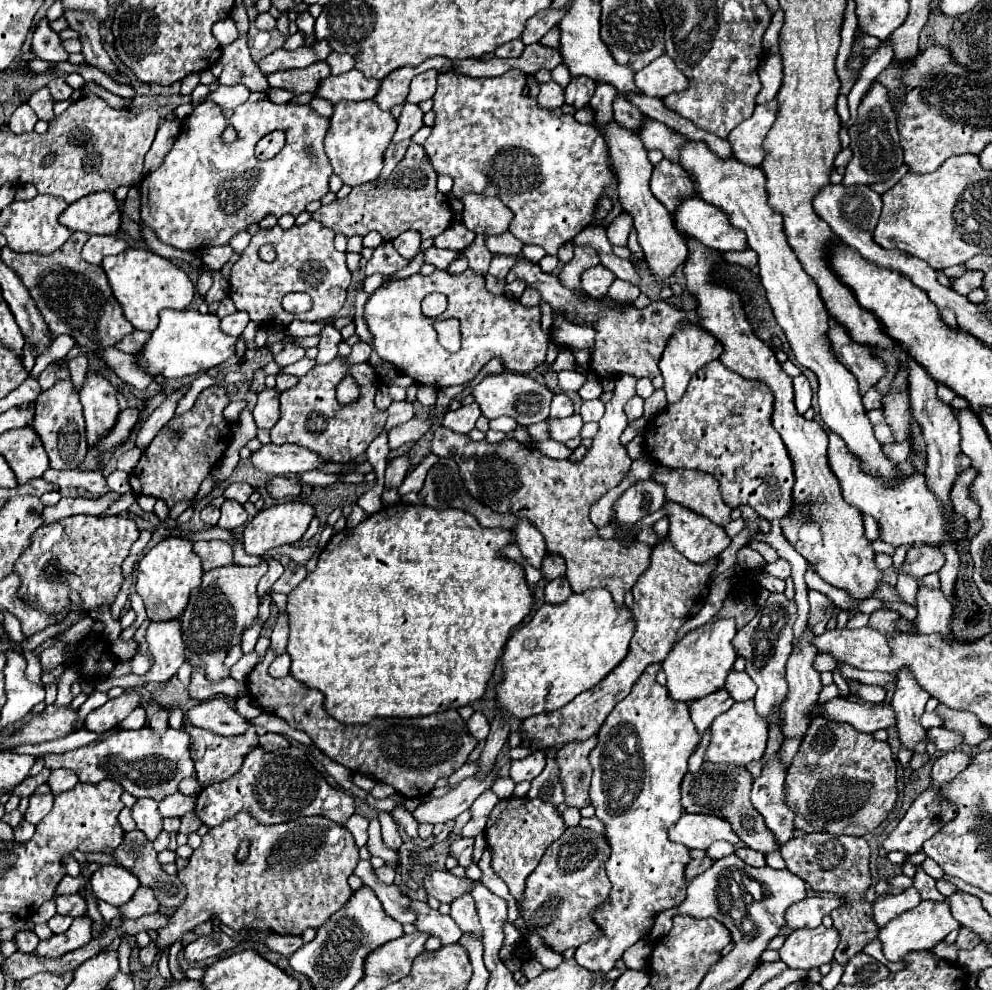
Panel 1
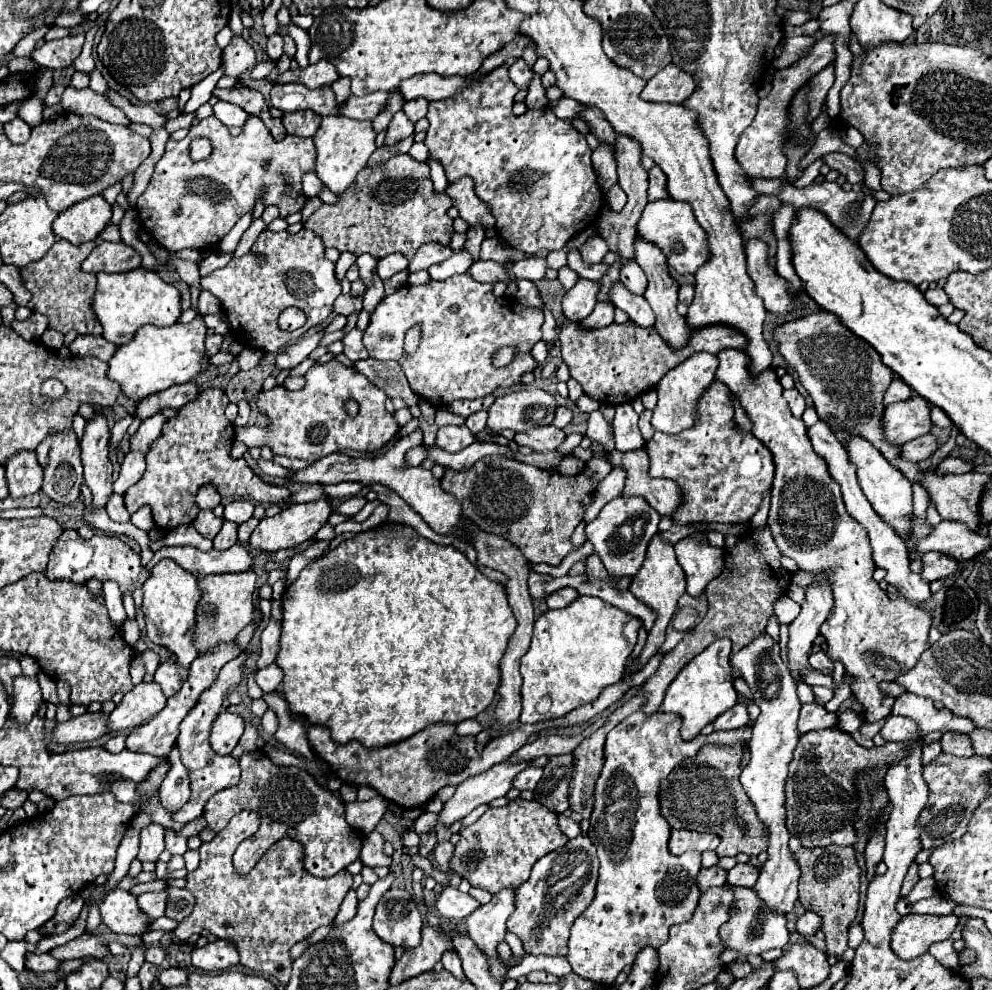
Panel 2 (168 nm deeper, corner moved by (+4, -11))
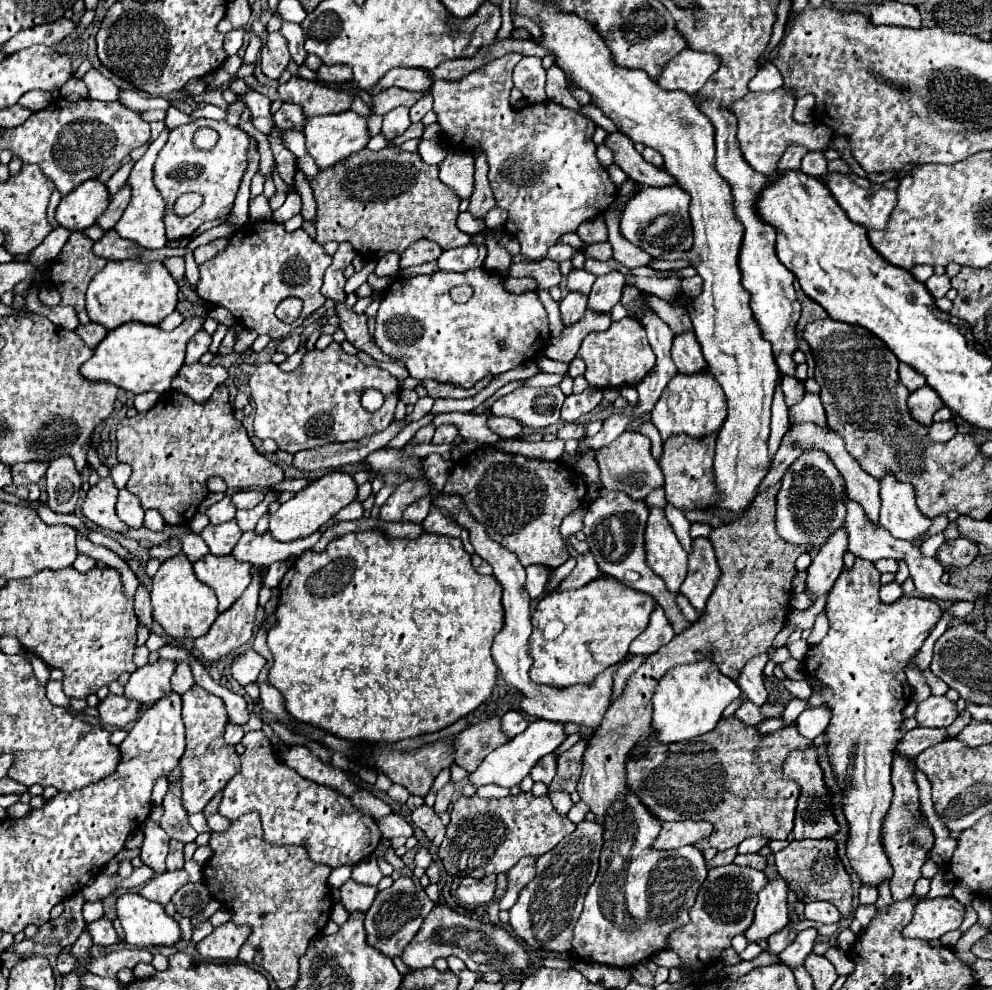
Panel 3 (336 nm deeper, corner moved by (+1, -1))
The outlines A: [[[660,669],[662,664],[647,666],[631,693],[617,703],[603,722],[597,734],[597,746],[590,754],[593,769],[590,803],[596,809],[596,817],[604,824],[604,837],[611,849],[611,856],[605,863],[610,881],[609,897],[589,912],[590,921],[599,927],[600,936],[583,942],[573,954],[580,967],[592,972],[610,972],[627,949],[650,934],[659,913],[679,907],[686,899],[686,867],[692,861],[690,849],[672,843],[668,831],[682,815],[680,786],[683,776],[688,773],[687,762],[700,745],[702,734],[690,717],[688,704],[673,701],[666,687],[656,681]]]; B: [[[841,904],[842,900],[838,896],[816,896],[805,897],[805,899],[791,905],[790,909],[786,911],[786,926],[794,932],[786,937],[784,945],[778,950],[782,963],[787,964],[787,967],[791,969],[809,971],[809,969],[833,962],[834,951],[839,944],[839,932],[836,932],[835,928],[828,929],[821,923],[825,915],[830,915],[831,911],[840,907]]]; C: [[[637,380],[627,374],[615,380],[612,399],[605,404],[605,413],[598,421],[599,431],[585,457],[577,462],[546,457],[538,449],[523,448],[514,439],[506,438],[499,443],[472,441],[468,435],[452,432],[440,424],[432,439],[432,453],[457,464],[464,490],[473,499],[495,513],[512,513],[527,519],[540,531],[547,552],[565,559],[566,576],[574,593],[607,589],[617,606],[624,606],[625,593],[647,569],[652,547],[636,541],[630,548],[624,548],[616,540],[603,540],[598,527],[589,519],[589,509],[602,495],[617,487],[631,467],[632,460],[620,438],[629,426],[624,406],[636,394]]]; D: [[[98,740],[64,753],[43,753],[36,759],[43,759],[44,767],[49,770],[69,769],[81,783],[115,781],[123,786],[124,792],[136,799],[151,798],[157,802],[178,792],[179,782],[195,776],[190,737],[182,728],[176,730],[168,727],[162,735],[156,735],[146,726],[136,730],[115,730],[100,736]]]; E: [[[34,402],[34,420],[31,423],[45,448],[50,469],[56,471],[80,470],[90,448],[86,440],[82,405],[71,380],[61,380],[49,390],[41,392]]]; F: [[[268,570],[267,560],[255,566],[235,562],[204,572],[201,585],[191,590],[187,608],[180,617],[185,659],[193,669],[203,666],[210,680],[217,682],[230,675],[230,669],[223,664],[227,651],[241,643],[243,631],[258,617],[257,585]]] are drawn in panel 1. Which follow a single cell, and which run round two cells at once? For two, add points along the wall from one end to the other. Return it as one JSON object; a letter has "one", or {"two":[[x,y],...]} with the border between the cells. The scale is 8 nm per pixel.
{"A":"one","B":{"two":[[821,925],[807,927],[793,930]]},"C":"one","D":"one","E":"one","F":"one"}

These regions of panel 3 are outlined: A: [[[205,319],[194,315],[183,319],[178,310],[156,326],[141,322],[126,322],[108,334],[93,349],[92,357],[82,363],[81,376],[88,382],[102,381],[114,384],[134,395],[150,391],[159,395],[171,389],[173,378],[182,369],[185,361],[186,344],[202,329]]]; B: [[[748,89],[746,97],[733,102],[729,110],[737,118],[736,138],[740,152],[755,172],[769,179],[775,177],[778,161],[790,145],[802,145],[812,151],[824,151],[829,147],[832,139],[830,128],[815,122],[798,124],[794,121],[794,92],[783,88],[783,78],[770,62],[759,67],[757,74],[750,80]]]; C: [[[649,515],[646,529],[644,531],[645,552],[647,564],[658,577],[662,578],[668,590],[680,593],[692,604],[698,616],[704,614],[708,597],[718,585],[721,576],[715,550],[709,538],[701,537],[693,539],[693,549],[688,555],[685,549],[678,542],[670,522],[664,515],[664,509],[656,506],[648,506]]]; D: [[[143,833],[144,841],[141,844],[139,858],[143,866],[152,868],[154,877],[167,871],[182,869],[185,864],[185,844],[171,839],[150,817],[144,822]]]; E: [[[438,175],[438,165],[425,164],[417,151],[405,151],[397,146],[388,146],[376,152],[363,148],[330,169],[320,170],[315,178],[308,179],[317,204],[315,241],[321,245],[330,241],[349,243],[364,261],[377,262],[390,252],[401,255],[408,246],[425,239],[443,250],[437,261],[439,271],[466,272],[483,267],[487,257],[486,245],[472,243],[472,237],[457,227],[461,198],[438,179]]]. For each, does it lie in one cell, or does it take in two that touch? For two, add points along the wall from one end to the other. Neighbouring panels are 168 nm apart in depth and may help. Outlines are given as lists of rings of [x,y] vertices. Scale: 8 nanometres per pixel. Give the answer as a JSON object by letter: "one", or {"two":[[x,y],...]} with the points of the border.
{"A":{"two":[[183,319],[171,330],[165,330],[156,325]]},"B":{"two":[[782,87],[761,92],[749,91]]},"C":{"two":[[689,555],[687,574],[678,588],[679,592]]},"D":{"two":[[171,839],[168,843],[168,852],[164,859],[167,870]]},"E":{"two":[[471,241],[457,246],[443,251]]}}

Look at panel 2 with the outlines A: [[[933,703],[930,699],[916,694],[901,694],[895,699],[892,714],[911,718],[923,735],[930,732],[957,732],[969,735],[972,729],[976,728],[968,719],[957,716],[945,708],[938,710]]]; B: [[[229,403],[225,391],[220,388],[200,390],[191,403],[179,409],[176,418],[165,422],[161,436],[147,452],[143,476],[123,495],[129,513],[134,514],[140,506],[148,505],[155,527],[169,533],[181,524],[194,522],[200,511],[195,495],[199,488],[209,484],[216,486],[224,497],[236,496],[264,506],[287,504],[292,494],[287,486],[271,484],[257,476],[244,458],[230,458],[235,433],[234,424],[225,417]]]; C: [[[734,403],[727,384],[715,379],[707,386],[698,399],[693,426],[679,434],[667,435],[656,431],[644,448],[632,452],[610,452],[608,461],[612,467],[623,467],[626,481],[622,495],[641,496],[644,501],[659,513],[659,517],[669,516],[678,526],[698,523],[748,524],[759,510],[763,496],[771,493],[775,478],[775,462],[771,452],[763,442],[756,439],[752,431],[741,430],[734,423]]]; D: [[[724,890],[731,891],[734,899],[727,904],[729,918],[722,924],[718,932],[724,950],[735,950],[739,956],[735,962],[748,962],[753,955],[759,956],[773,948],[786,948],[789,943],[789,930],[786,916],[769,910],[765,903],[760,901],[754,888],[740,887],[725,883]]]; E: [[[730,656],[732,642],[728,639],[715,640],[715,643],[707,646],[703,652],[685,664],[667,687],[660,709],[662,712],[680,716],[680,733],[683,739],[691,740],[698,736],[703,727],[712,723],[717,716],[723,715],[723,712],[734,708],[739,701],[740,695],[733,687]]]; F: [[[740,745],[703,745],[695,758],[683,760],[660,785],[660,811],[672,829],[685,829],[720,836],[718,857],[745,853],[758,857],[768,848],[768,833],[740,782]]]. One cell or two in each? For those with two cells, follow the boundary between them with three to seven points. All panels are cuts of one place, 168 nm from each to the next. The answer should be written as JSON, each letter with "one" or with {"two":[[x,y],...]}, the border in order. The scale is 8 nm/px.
{"A":"one","B":"one","C":{"two":[[644,446],[649,458],[648,472],[654,477],[671,478],[683,495],[672,517]]},"D":"one","E":"one","F":"one"}

